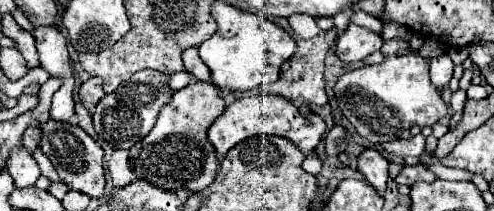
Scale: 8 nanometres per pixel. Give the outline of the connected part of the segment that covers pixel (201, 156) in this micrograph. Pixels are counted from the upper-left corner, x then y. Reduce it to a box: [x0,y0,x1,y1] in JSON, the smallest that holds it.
[128,82,224,194]

